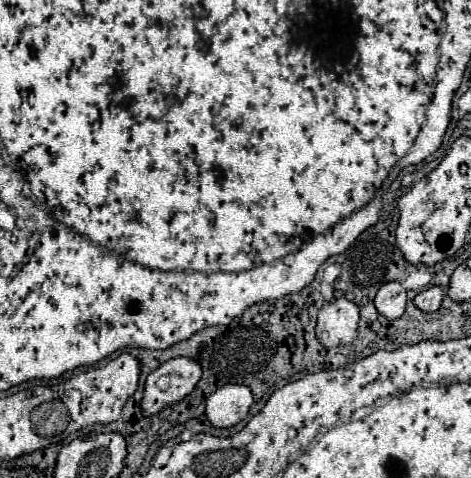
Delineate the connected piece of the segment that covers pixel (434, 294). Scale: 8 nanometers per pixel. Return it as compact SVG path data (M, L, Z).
M434 285L434 287L428 287L428 289L420 291L420 293L414 297L414 305L416 305L420 311L432 313L432 311L438 311L438 309L440 309L442 297L444 297L444 289L438 287L438 285Z

